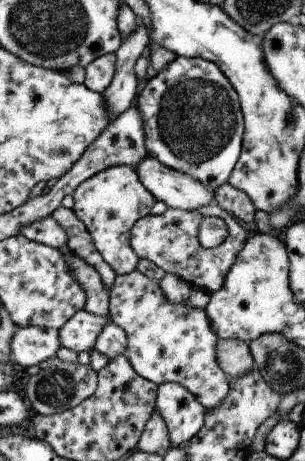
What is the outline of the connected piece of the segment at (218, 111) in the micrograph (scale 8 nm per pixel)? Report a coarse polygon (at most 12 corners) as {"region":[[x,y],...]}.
{"region":[[176,56],[136,93],[145,146],[213,191],[242,150],[236,91]]}

